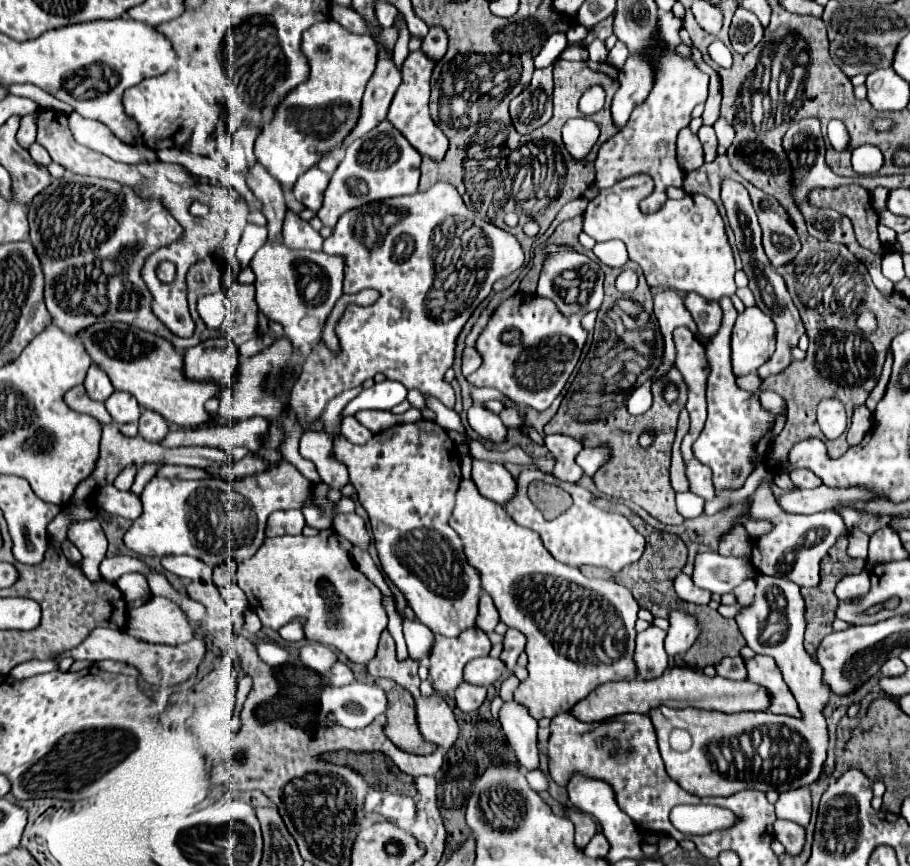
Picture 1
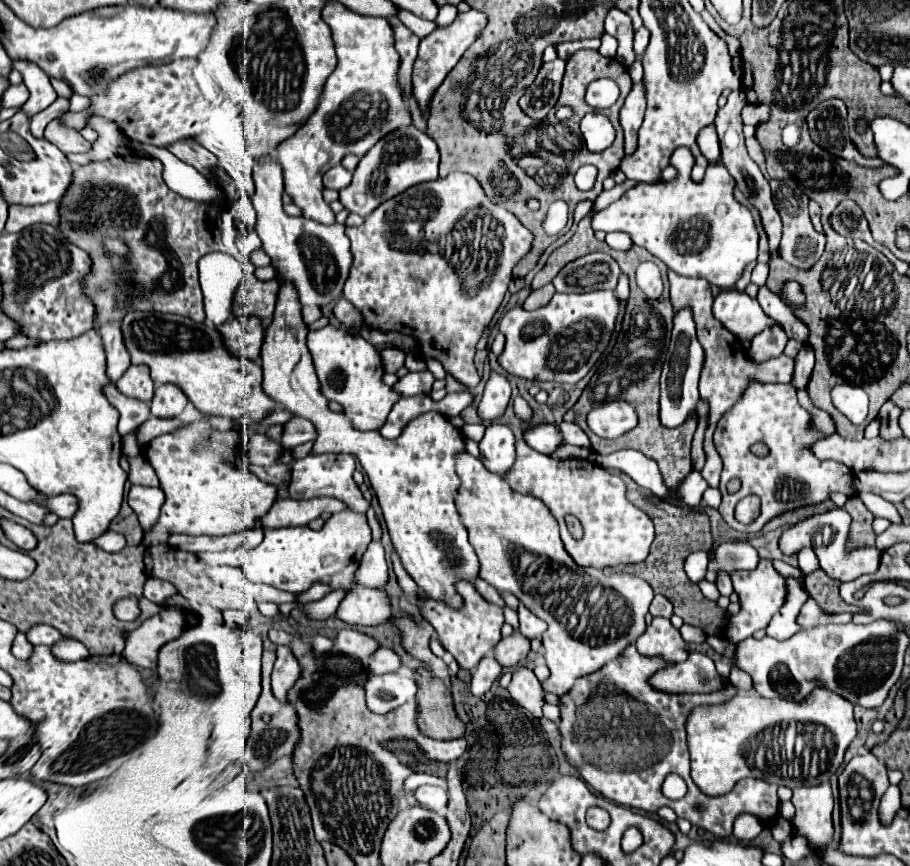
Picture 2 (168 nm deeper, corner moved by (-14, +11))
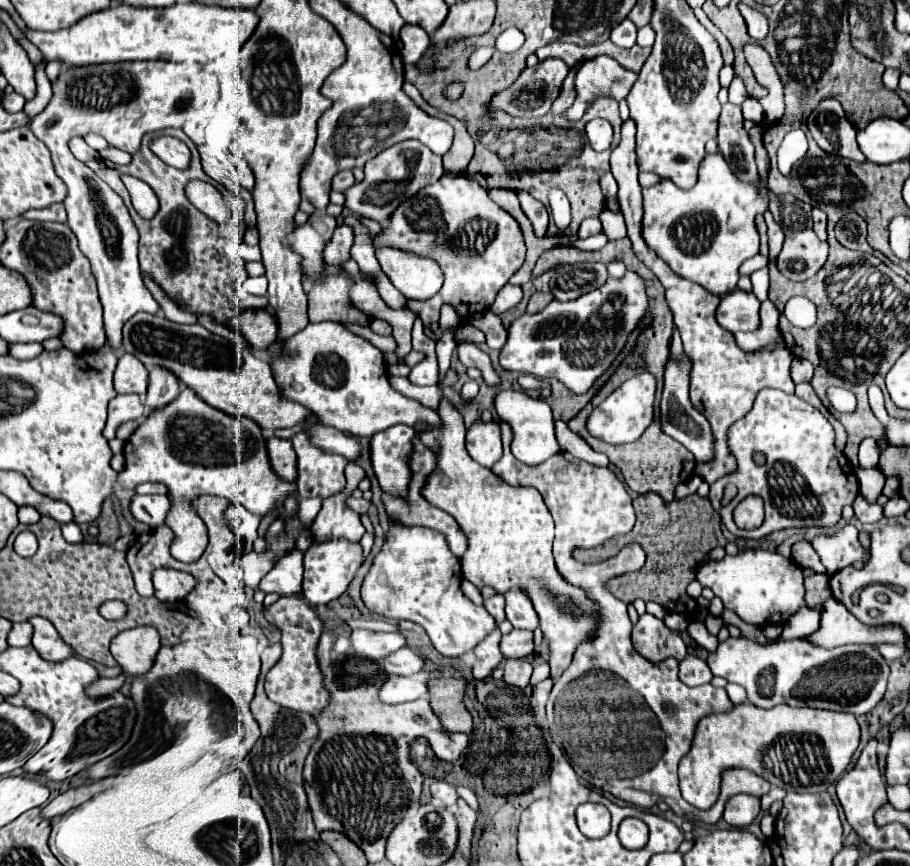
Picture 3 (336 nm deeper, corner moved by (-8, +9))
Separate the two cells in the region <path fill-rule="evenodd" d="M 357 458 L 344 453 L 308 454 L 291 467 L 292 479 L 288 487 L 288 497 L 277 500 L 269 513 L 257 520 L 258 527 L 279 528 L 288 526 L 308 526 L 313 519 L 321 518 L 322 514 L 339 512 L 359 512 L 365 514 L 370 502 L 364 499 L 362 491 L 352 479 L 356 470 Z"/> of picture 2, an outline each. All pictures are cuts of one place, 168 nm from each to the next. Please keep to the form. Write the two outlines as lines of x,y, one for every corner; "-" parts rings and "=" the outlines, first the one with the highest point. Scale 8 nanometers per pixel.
344,453
308,454
291,467
292,479
288,487
288,497
294,500
310,500
316,497
332,497
344,501
351,512
365,514
370,502
364,499
362,491
352,479
357,458
=
316,497
310,500
294,500
285,498
277,500
269,513
257,520
258,527
279,528
288,526
308,526
313,519
322,514
336,514
349,510
344,501
332,497

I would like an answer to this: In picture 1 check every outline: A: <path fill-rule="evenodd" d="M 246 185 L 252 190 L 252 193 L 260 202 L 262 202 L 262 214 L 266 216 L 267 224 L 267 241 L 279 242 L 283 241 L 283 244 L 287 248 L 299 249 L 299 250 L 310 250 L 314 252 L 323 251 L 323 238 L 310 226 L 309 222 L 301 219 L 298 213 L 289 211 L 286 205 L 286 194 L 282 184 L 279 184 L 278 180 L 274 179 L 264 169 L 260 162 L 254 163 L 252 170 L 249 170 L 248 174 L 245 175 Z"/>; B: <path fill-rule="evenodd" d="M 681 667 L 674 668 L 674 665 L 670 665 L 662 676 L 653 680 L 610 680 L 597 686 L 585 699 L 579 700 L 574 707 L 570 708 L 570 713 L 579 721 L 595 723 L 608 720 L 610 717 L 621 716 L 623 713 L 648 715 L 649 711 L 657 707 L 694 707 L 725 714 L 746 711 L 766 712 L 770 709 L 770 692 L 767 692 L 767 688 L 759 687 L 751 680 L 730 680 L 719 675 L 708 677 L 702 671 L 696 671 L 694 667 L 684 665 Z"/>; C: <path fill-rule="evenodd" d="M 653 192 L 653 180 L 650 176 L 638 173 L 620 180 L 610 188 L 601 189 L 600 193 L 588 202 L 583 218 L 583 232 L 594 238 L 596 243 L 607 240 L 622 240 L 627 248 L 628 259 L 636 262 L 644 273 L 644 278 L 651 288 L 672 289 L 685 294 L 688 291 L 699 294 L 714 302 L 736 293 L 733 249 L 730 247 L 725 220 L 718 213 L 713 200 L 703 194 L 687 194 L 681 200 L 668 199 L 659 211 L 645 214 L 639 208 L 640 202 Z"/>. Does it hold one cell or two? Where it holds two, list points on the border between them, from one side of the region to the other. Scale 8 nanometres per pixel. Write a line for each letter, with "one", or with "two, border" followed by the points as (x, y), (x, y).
A: two, border (288, 210), (285, 213), (281, 228), (281, 240)
B: one
C: one

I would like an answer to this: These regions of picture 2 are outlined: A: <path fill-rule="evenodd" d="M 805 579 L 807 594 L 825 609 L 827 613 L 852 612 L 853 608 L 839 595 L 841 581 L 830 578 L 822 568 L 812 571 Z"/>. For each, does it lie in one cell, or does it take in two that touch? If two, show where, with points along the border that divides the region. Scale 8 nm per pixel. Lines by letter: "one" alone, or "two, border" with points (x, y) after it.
A: one

